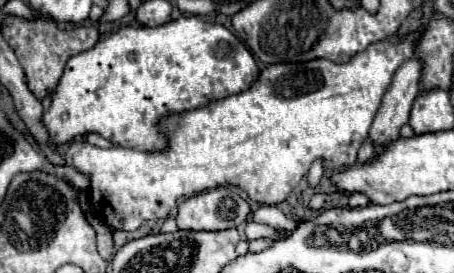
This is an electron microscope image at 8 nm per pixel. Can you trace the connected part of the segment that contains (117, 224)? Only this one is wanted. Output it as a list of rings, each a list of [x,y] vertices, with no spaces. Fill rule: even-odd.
[[[393,35],[371,43],[363,53],[357,53],[349,63],[341,65],[327,59],[269,65],[243,93],[211,101],[209,105],[191,111],[167,113],[157,125],[157,131],[167,141],[167,147],[161,151],[135,151],[117,145],[101,149],[87,141],[73,141],[65,153],[65,161],[69,167],[77,167],[77,171],[89,175],[91,205],[111,231],[137,231],[143,221],[167,219],[179,197],[189,197],[221,185],[235,185],[261,205],[277,205],[287,199],[317,157],[323,157],[325,169],[349,167],[357,161],[357,151],[369,137],[373,115],[381,105],[381,97],[387,91],[393,73],[405,59],[413,57],[413,41],[415,35],[405,39]]]

